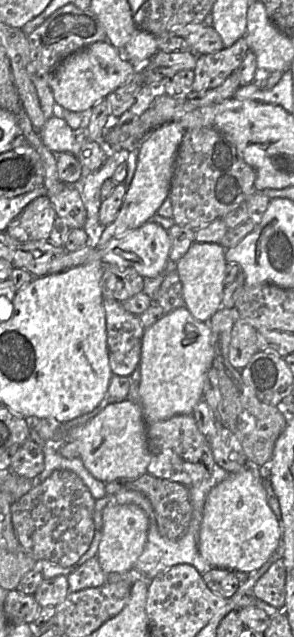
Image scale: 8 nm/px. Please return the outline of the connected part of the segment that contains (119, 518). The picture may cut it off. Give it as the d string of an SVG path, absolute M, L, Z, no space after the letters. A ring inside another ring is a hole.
M115 495L110 496L110 503L108 503L103 510L103 527L102 538L99 544L97 559L104 572L127 572L131 570L147 543L149 530L149 519L145 511L134 504L117 504L115 501Z

